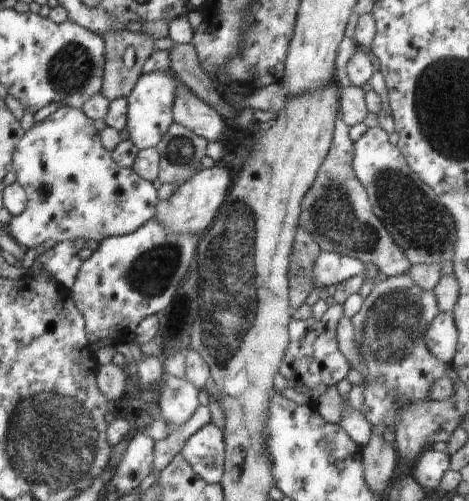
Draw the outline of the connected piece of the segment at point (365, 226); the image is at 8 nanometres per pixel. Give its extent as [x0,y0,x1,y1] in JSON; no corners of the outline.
[298,114,411,277]

